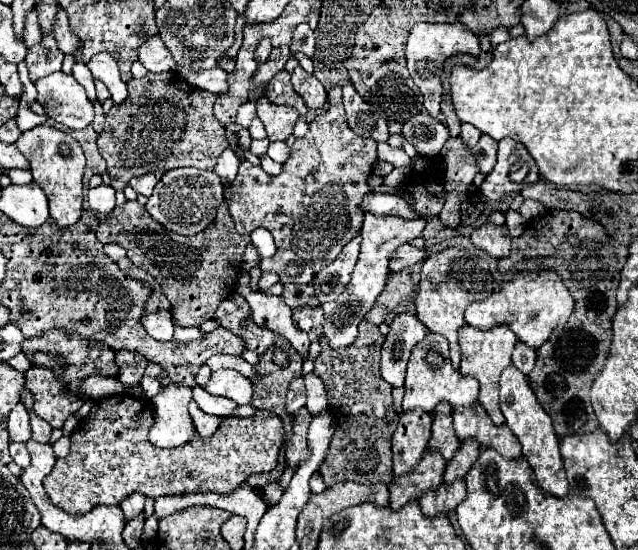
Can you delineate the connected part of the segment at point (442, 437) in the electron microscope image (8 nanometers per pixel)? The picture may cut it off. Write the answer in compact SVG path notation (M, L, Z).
M447 403L435 407L433 435L429 441L429 451L441 453L445 461L451 461L451 457L455 457L455 453L461 445L459 439L455 437L455 431L453 431L453 415L451 413L453 413L453 409Z

